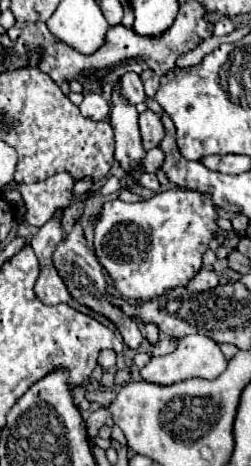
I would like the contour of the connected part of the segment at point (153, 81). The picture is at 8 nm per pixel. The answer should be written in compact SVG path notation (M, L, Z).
M143 71L141 81L143 81L143 87L145 87L145 95L153 97L159 89L159 77L153 71Z

